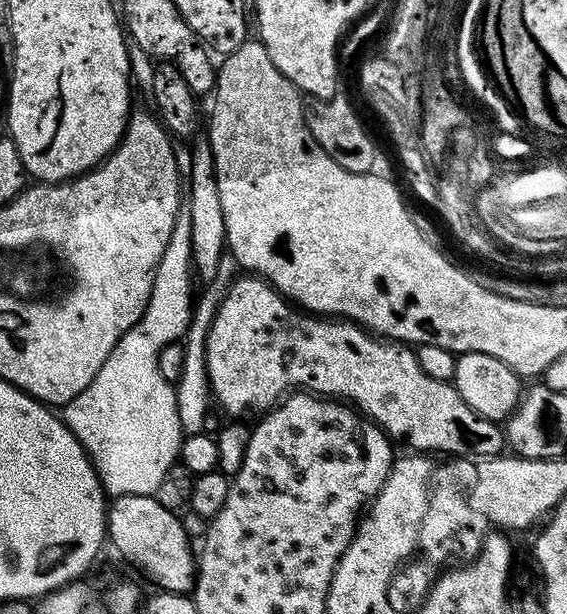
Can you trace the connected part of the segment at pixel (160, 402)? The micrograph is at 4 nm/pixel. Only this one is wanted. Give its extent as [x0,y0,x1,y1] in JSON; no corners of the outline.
[62,214,194,497]

